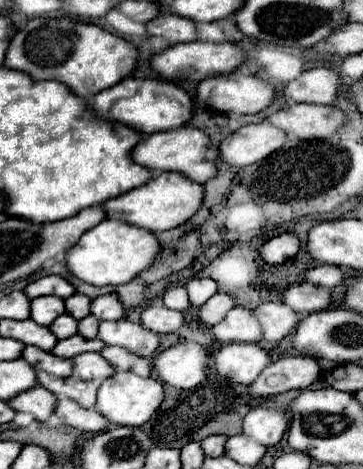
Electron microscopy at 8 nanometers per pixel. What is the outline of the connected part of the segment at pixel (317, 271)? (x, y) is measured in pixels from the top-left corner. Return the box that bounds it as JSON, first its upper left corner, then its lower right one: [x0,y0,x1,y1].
[307,265,345,287]

